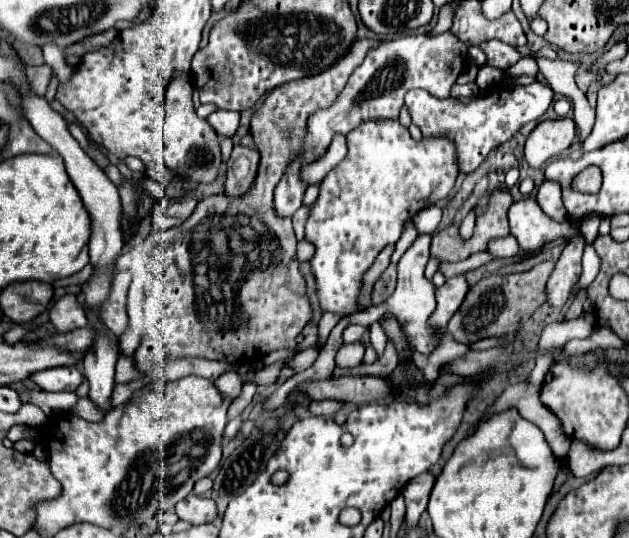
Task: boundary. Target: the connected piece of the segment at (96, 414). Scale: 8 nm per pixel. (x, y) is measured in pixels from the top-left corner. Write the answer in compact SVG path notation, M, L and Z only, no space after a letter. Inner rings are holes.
M88 396L80 398L78 404L74 406L74 410L78 410L78 414L82 414L86 420L92 420L92 422L96 422L104 416L104 412L100 408L96 408L96 404L92 400L88 400Z

